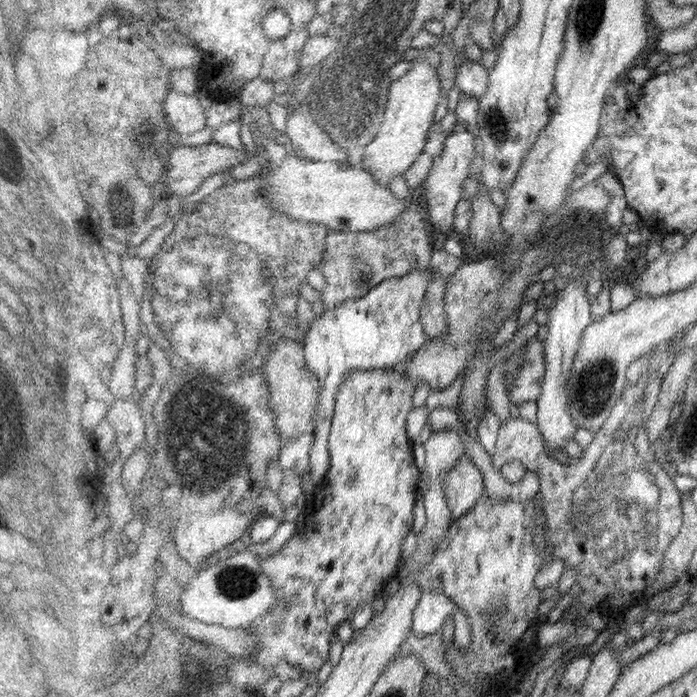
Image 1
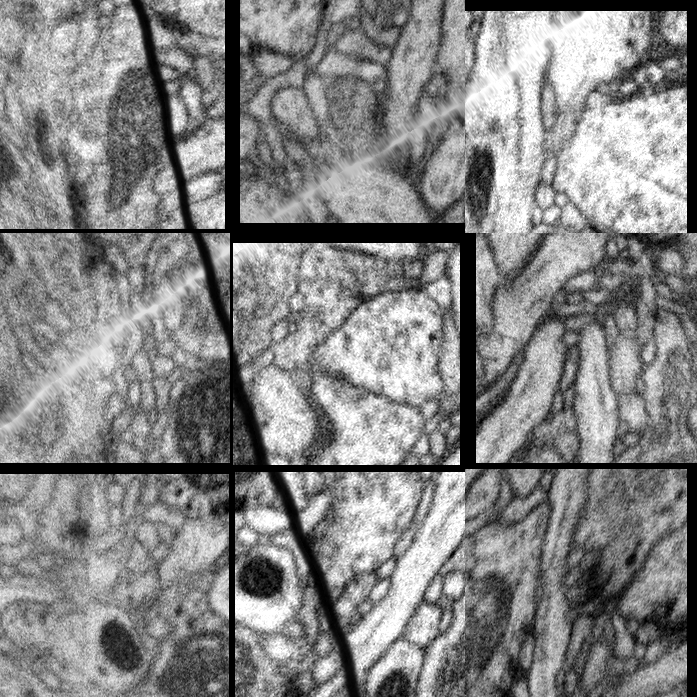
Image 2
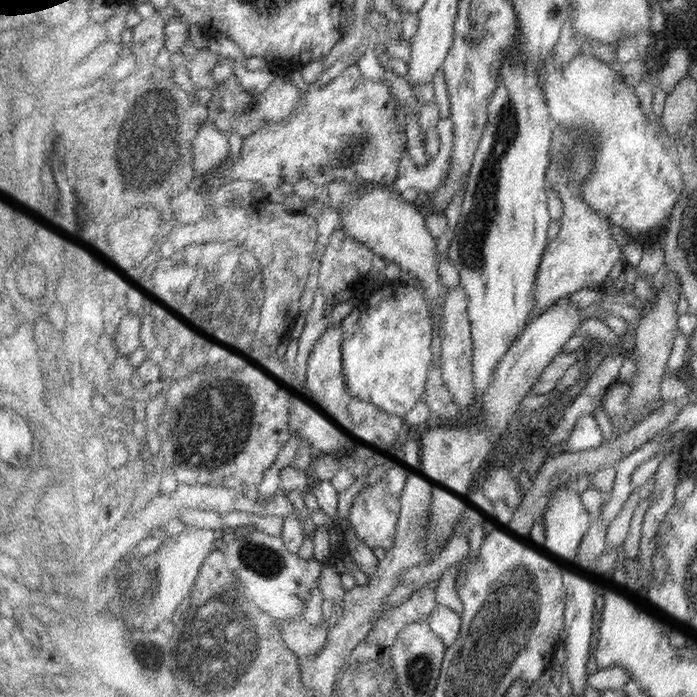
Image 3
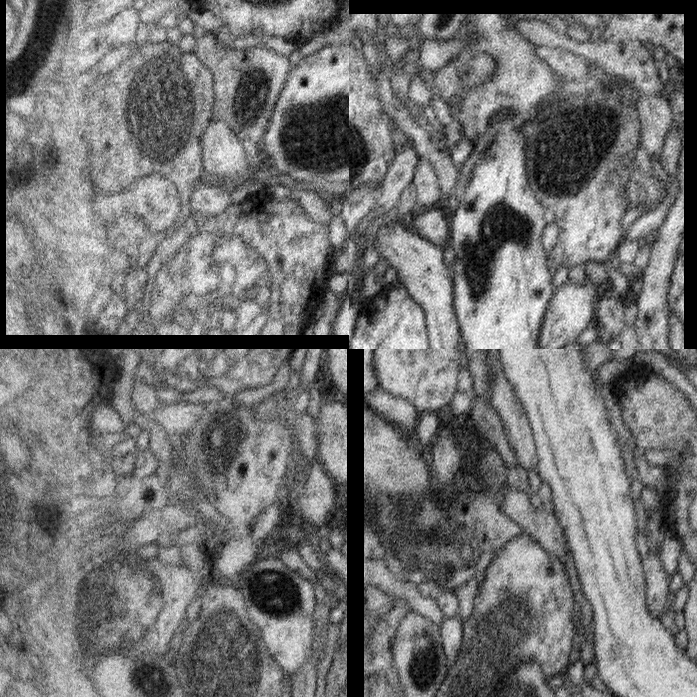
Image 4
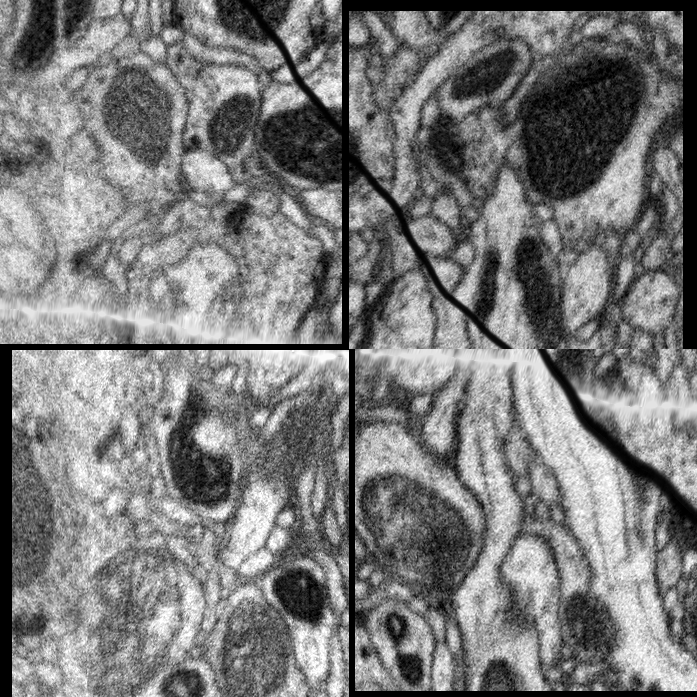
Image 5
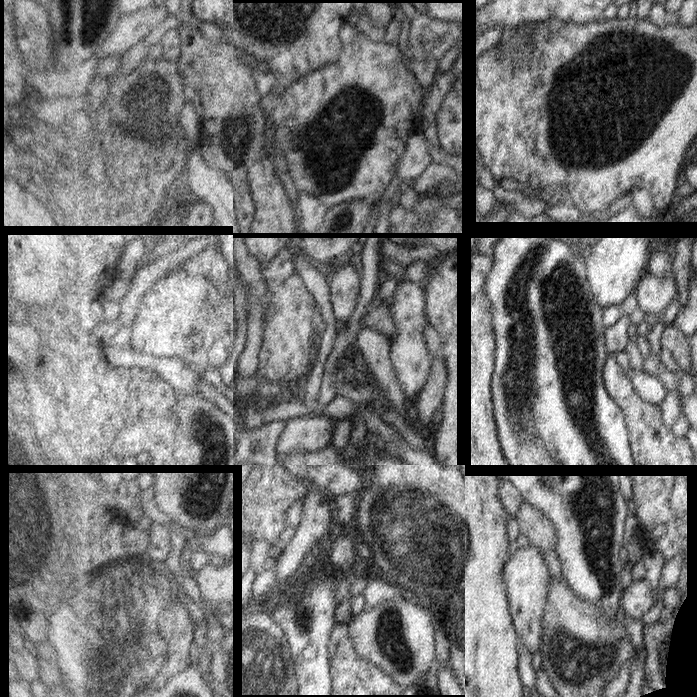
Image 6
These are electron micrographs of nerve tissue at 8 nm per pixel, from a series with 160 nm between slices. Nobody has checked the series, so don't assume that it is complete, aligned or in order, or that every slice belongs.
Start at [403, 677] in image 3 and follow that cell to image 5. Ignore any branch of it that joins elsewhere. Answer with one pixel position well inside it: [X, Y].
[403, 641]

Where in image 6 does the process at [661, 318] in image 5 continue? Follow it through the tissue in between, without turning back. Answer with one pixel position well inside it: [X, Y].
[655, 294]

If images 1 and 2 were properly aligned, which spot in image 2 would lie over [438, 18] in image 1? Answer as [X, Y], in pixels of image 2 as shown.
[426, 12]

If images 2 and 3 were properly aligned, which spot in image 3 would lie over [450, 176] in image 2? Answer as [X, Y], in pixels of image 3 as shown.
[441, 190]

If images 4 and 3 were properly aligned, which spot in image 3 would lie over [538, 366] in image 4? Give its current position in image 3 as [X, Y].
[511, 379]

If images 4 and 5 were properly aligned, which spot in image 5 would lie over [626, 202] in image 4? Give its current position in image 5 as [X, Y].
[626, 196]

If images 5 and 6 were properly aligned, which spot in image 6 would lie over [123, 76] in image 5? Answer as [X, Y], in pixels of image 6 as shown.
[140, 75]

